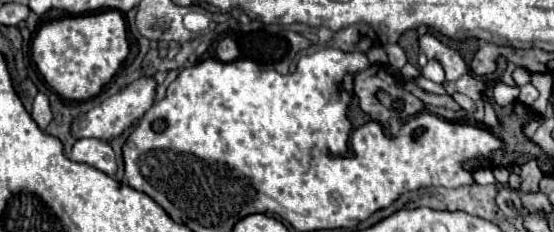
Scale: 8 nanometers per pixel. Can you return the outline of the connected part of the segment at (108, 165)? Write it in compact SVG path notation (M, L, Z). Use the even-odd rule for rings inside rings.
M93 137L77 139L73 149L71 149L71 161L87 163L87 165L91 165L91 167L95 167L107 175L117 173L115 153L109 147L109 143L103 139L93 139Z

